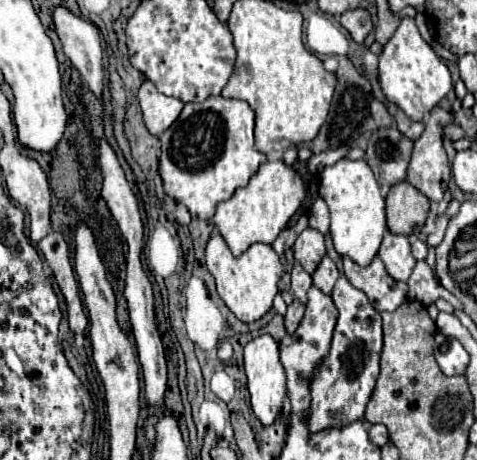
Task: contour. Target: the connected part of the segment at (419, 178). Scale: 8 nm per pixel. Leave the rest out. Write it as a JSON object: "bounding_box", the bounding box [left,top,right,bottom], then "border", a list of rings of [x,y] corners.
{"bounding_box":[407,107,453,203],"border":[[[435,107],[425,123],[425,131],[423,135],[415,141],[415,147],[413,147],[413,157],[411,157],[411,163],[409,163],[409,171],[407,171],[407,181],[419,189],[427,199],[439,203],[443,199],[443,193],[447,189],[447,183],[449,183],[449,177],[451,177],[451,167],[449,167],[449,161],[447,161],[447,153],[443,149],[443,127],[447,123],[453,121],[453,115],[441,107]]]}

